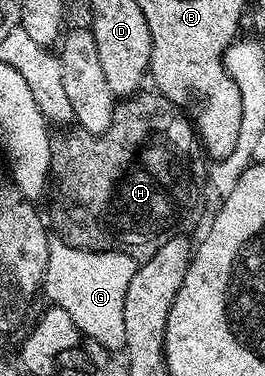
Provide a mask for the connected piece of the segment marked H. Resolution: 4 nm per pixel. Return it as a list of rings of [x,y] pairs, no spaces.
[[[146,89],[140,90],[138,93],[132,95],[130,98],[124,98],[122,102],[118,104],[115,108],[115,116],[113,117],[113,121],[109,125],[109,129],[105,129],[105,133],[101,133],[100,135],[94,135],[93,133],[89,133],[88,131],[84,131],[82,129],[74,129],[75,131],[67,131],[64,135],[56,134],[54,138],[51,140],[51,173],[49,176],[49,196],[51,195],[51,223],[50,226],[53,228],[55,226],[55,231],[60,235],[62,242],[66,244],[68,247],[80,247],[81,249],[85,249],[86,251],[120,251],[121,253],[125,253],[130,259],[136,261],[142,261],[148,259],[149,257],[153,257],[153,253],[157,253],[157,249],[161,249],[161,245],[165,245],[165,241],[169,241],[173,237],[177,237],[178,235],[184,234],[188,229],[187,226],[190,225],[191,222],[195,219],[195,214],[199,211],[199,202],[203,199],[203,183],[205,187],[205,163],[203,167],[203,159],[205,160],[205,152],[199,142],[199,136],[191,122],[190,119],[187,118],[186,114],[179,108],[177,105],[173,105],[173,101],[169,101],[165,96],[159,94],[158,91],[154,89]]]

